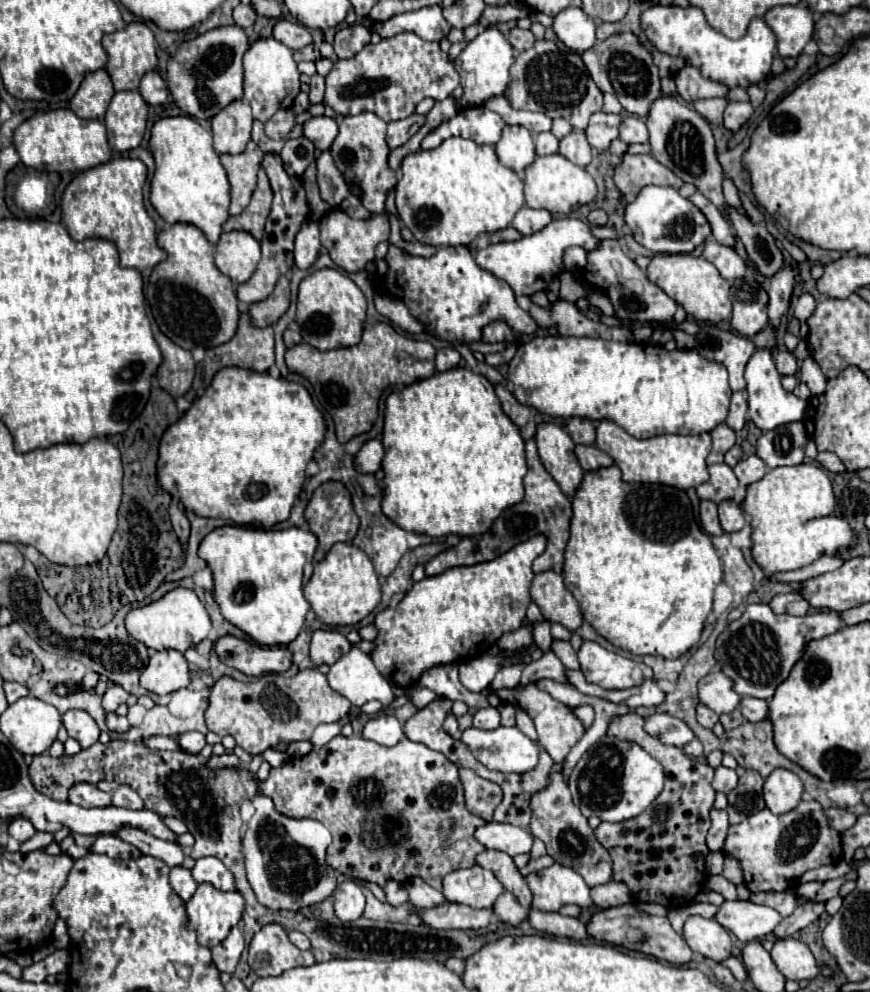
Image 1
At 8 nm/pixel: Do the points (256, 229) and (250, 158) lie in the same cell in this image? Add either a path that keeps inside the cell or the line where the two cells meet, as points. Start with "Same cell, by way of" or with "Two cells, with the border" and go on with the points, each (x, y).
Two cells, with the border (229, 215), (240, 215), (240, 212), (243, 212), (244, 208), (248, 206), (252, 194), (255, 192), (257, 173), (261, 167)

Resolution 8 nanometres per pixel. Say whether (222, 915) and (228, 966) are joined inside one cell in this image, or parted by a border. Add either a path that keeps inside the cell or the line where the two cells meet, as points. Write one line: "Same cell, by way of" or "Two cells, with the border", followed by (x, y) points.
Two cells, with the border (211, 949), (214, 948), (214, 946), (220, 944), (220, 942), (223, 942), (228, 937), (228, 934), (231, 932), (231, 929), (238, 925)

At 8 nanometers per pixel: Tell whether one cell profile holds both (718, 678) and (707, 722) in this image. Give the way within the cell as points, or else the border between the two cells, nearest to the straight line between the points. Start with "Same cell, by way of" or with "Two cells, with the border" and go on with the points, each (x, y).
Two cells, with the border (699, 703), (704, 704), (704, 706), (707, 706), (708, 708), (710, 708), (710, 710), (713, 710), (714, 712), (716, 712), (716, 714), (719, 715)

